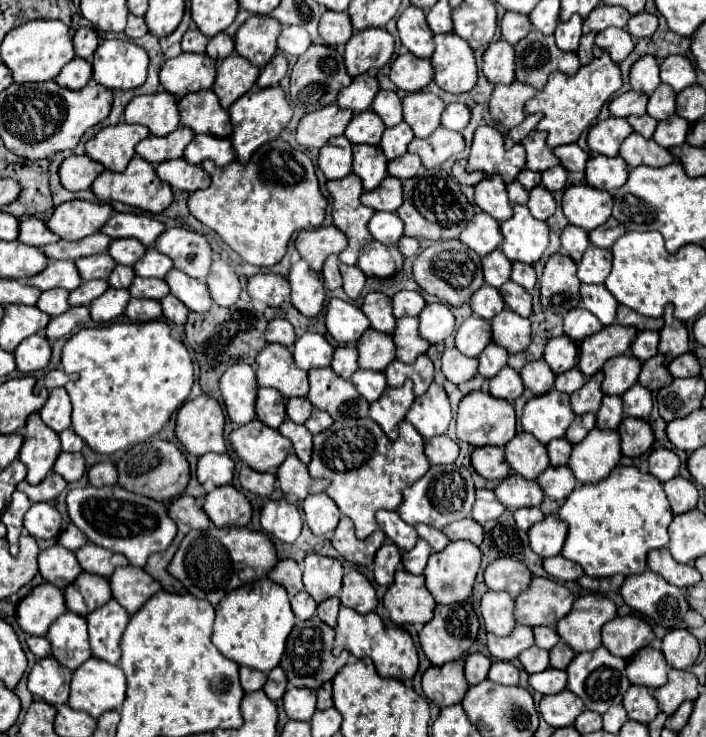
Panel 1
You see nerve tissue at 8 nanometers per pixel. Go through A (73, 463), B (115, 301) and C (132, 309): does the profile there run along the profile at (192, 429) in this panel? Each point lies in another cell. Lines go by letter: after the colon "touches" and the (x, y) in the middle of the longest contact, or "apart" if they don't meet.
A: apart
B: apart
C: apart

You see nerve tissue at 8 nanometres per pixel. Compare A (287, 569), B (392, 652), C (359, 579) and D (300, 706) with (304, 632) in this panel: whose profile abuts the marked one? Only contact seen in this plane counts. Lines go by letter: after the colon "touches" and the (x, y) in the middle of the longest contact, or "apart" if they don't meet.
A: apart
B: touches (333, 646)
C: apart
D: touches (302, 686)

